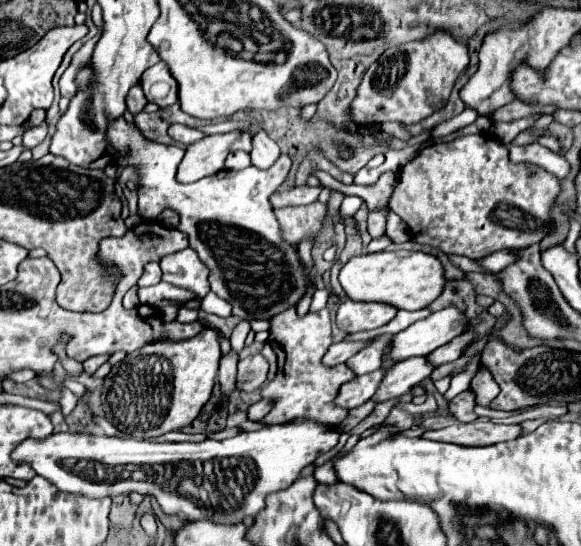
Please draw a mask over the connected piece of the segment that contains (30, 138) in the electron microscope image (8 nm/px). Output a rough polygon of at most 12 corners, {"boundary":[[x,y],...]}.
{"boundary":[[48,125],[28,129],[23,134],[22,144],[32,149],[48,134]]}

